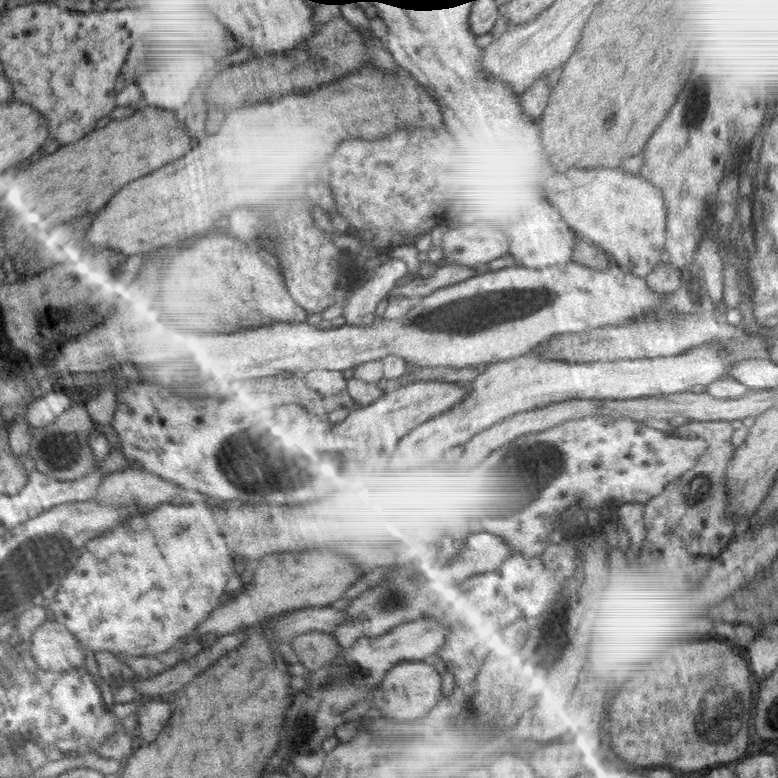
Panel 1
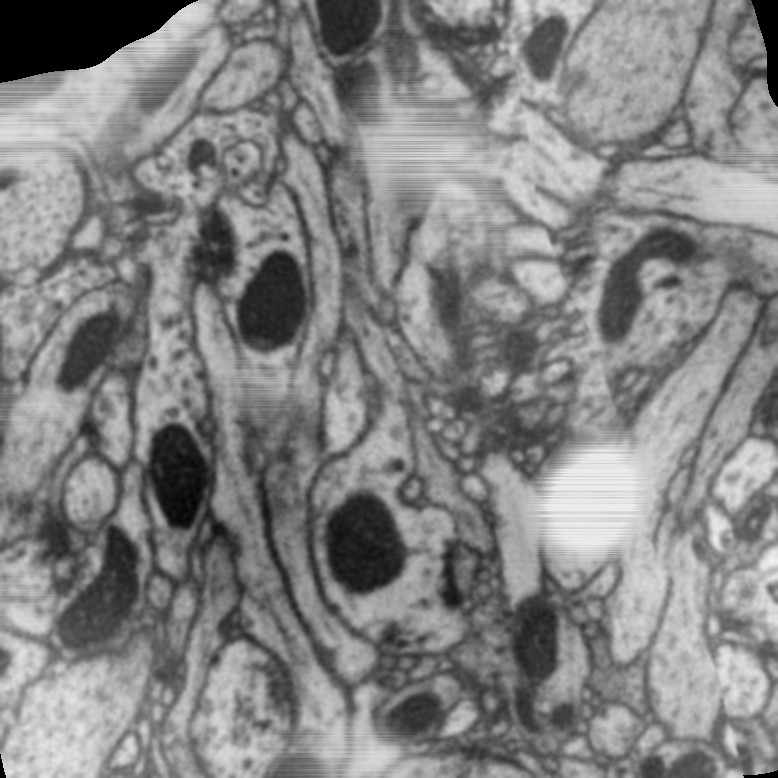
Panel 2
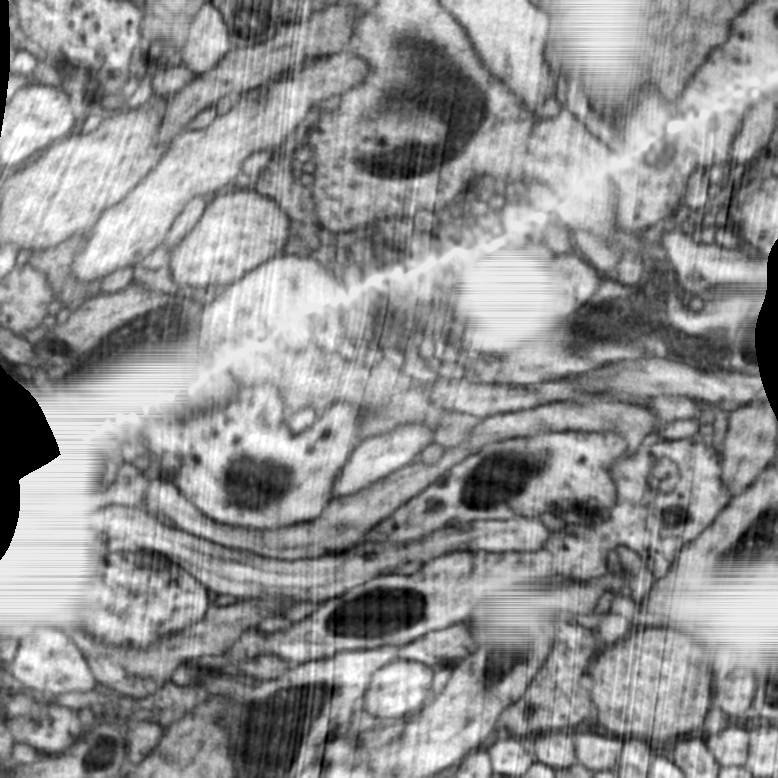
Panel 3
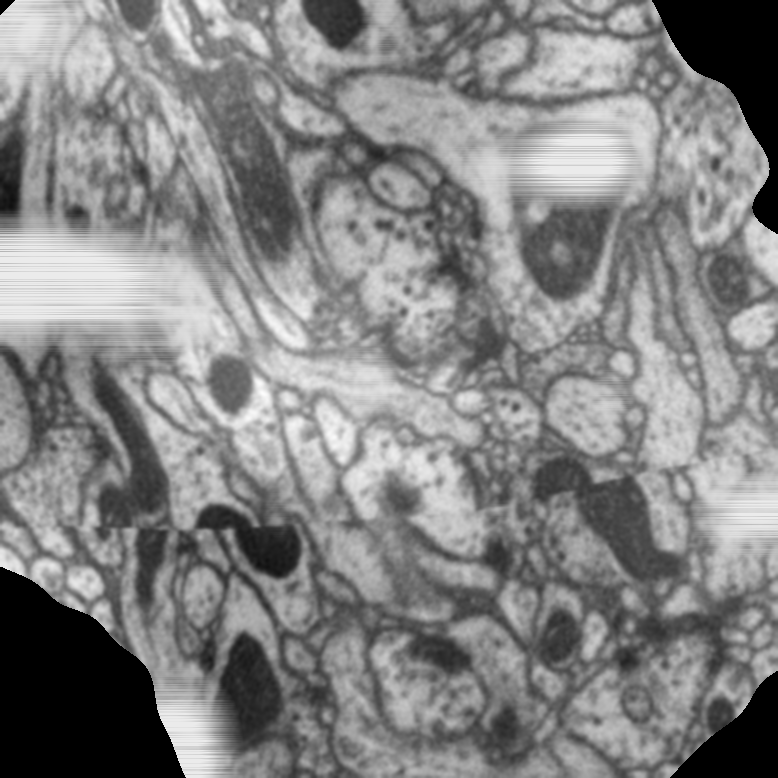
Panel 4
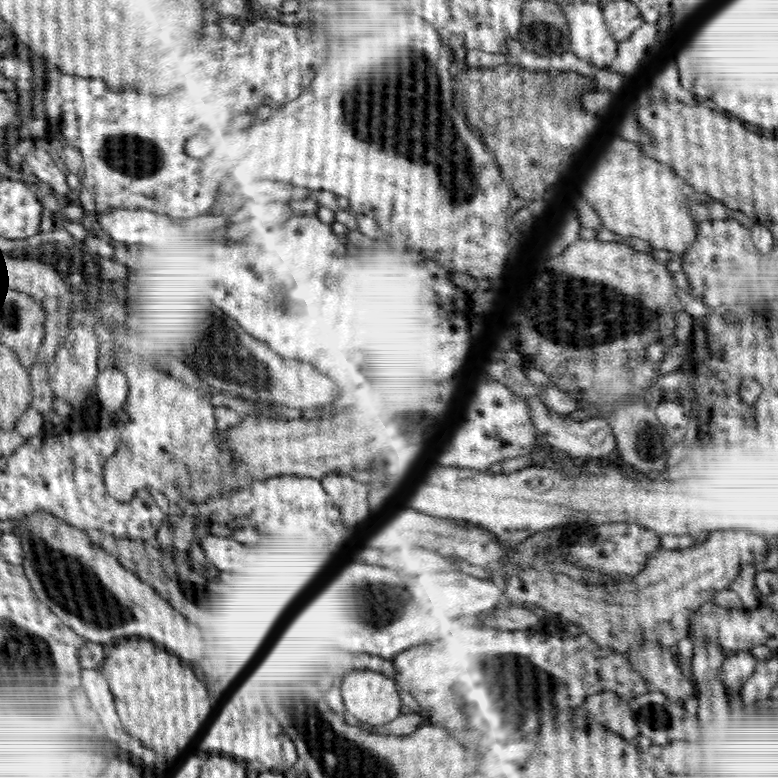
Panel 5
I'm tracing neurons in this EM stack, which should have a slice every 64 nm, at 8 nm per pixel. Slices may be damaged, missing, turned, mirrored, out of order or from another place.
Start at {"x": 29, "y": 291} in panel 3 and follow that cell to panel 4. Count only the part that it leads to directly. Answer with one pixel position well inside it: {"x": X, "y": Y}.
{"x": 674, "y": 675}

